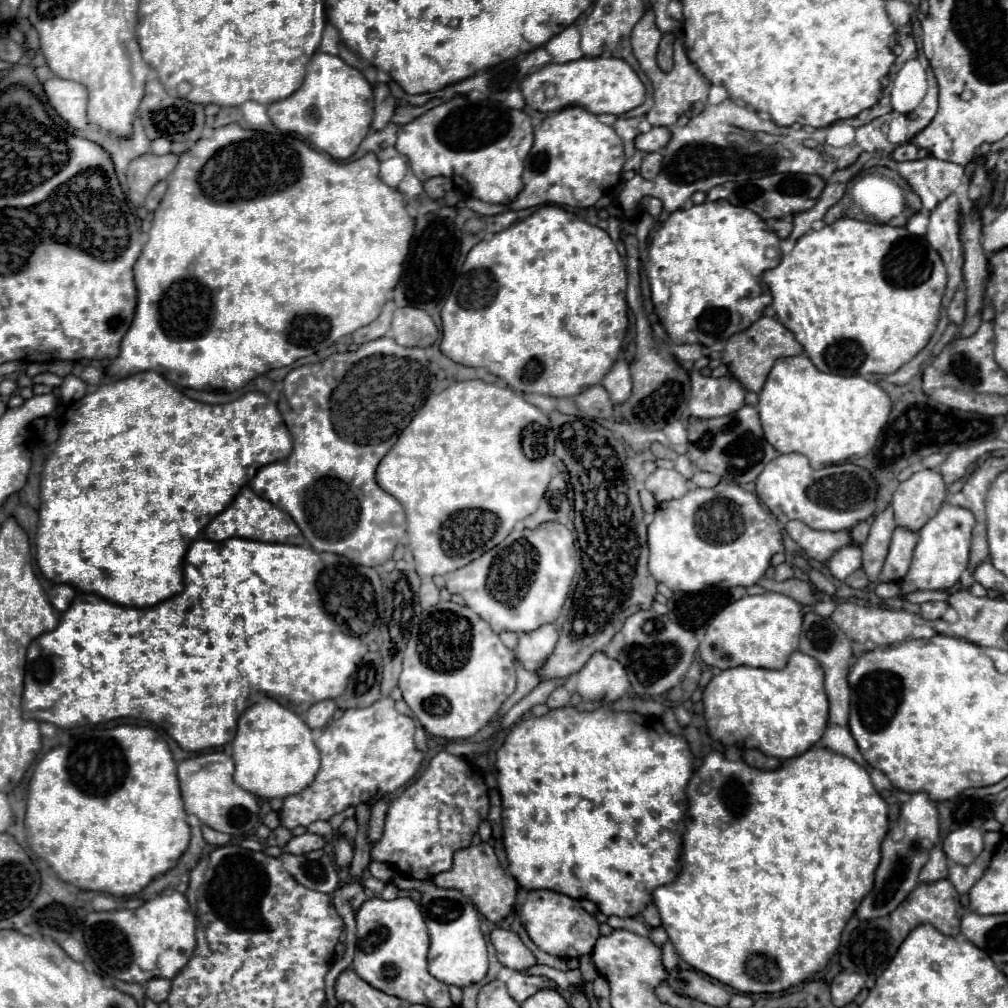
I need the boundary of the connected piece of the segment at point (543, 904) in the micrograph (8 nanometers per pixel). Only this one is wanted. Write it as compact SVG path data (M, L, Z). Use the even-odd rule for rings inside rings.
M530 890L520 910L520 920L530 940L540 950L560 958L580 958L584 954L590 954L600 936L598 920L592 914L588 914L578 900L552 890Z

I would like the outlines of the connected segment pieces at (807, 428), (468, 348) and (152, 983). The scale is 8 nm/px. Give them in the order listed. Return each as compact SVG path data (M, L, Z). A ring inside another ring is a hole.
M800 354L774 362L756 408L766 440L780 454L804 454L812 468L820 468L866 456L888 422L892 402L878 384L862 376L820 372L806 354Z
M546 204L546 206L540 206L530 218L520 220L502 232L496 232L490 240L478 242L468 252L466 262L462 266L462 274L460 274L460 278L456 278L452 292L442 308L440 350L450 360L454 360L462 366L486 368L490 374L502 378L516 392L536 392L536 394L546 394L546 396L576 396L576 394L580 394L580 390L600 384L602 378L606 376L606 372L618 360L618 352L622 348L622 340L624 340L626 326L628 326L626 310L628 310L628 306L626 306L626 264L622 262L622 258L616 250L616 244L612 242L608 232L580 220L576 214L564 210L562 206Z
M152 978L146 982L146 996L154 1002L164 1002L170 994L170 980L166 978Z

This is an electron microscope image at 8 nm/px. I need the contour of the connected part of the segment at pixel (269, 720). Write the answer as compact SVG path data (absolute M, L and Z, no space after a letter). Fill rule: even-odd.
M268 696L252 704L240 716L238 732L232 740L232 758L236 764L234 782L266 800L302 792L312 784L320 768L320 754L308 724L296 712Z

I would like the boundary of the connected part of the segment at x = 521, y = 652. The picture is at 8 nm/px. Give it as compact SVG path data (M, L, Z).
M554 624L540 626L534 632L520 634L516 646L516 660L530 672L540 670L540 666L548 660L558 642L558 630Z

